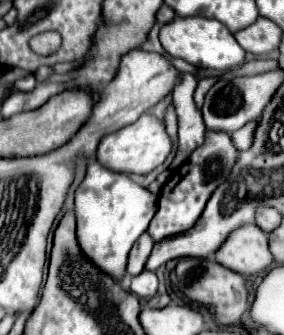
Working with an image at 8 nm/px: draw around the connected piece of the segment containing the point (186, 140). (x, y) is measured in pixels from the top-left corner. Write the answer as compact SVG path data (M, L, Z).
M180 72L178 86L172 92L172 100L176 106L176 114L178 114L178 138L180 138L178 140L180 146L178 146L176 158L172 162L172 168L180 166L188 158L188 154L194 148L198 148L200 144L204 144L204 140L206 140L206 126L204 126L202 114L194 106L194 100L192 100L196 84L198 84L198 80L194 74Z

